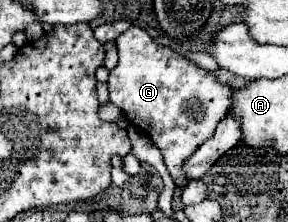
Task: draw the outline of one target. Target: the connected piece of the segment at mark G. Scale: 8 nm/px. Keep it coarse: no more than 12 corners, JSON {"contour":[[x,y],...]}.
{"contour":[[147,31],[115,43],[111,101],[181,165],[213,135],[231,87]]}

